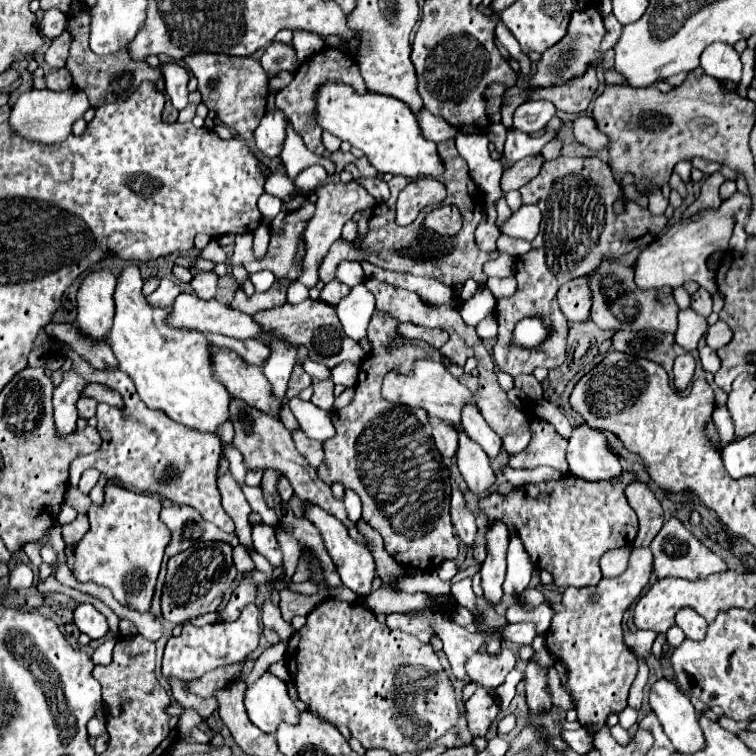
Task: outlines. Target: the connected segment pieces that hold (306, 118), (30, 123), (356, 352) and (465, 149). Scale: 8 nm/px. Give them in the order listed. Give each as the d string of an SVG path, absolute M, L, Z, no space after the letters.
M326 47L322 49L320 53L316 53L314 59L308 59L304 61L298 71L294 73L294 79L288 87L284 87L282 91L278 91L276 95L276 105L290 117L296 133L300 133L300 137L304 139L304 145L322 155L324 153L324 145L322 145L322 131L320 131L320 125L316 123L316 91L324 85L324 83L346 83L350 85L356 93L366 93L366 87L364 87L364 79L360 75L360 69L356 65L356 61L352 59L346 59L342 53L338 53L336 49L332 47Z
M76 87L64 93L56 93L50 89L44 89L44 91L30 89L22 93L18 101L14 103L12 113L10 113L10 125L18 135L24 135L32 141L40 141L46 145L58 145L72 133L72 123L80 119L88 109L90 109L90 103L86 95Z
M306 299L298 305L284 303L280 307L266 309L266 311L260 311L260 313L252 315L252 321L258 323L262 327L262 331L268 333L268 335L278 335L278 337L286 339L288 343L304 345L308 349L310 359L326 365L328 369L332 369L334 365L338 365L346 359L350 359L354 365L360 365L362 359L364 359L362 347L344 333L342 325L340 325L340 319L336 315L336 307L332 307L332 305L328 305L320 299L316 299L316 301Z
M458 133L456 149L466 159L470 167L470 175L474 183L480 187L480 191L484 193L486 203L494 205L498 197L504 195L504 191L500 189L500 177L502 177L504 165L490 157L488 137L484 133L476 133L476 135Z

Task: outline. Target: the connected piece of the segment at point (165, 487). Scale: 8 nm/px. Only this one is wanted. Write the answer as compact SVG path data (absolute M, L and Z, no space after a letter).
M44 331L38 335L34 345L42 345L42 343L48 343L50 351L62 357L70 357L72 363L80 363L88 379L92 379L94 383L102 383L114 391L120 391L126 401L126 409L116 409L104 403L98 405L96 419L98 419L98 431L104 443L96 453L82 455L70 465L70 485L72 487L78 487L80 475L86 469L94 467L102 475L106 475L106 479L116 481L132 491L148 493L148 495L162 495L178 505L192 505L210 523L216 523L220 529L228 533L234 531L234 521L222 509L220 491L216 487L218 463L220 463L220 453L222 453L222 441L216 435L200 435L198 431L188 431L186 427L172 423L172 419L168 419L164 413L150 411L138 397L132 379L124 375L124 371L112 371L112 369L98 371L90 367L88 361L80 359L80 355L70 351L66 343L48 339Z

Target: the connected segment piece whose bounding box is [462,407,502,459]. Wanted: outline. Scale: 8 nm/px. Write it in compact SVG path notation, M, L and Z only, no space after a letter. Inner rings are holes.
M464 407L464 411L462 411L462 429L472 441L476 441L486 451L486 455L490 459L498 457L500 447L502 447L502 439L500 439L500 435L496 435L490 429L490 425L484 421L482 413L476 407Z

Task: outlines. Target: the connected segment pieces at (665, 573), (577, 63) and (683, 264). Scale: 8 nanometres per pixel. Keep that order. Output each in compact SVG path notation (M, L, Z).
M676 517L664 523L660 533L654 537L650 549L654 553L654 573L658 575L658 579L664 579L664 577L704 579L712 573L728 571L728 565L718 555L714 555L706 545L702 545Z
M590 1L590 5L584 5L582 9L574 7L566 35L556 45L552 45L550 49L546 49L542 53L536 73L530 77L528 89L564 85L576 77L582 77L588 71L588 67L592 67L592 65L594 67L602 65L604 71L614 69L614 51L600 51L600 43L602 43L604 35L606 35L606 27L604 27L596 1Z
M736 191L732 197L722 201L720 215L718 209L702 209L696 215L672 225L660 239L656 239L650 247L646 247L636 259L636 285L640 289L658 289L664 285L674 289L674 287L682 287L686 281L696 281L700 283L700 287L704 287L714 295L716 281L714 281L714 273L710 273L706 267L706 259L716 251L728 249L728 241L736 225L734 213L742 205L750 205L750 197Z

